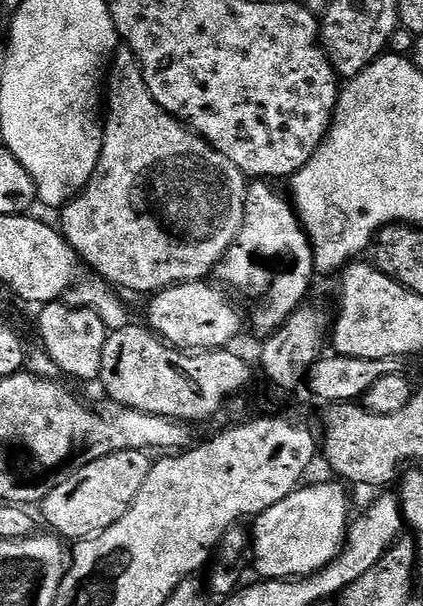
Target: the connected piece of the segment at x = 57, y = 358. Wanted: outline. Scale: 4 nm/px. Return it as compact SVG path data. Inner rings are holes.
M63 301L45 304L38 315L38 335L42 338L41 350L46 352L59 372L74 379L99 378L101 354L108 336L108 330L94 311L84 308L69 308Z

